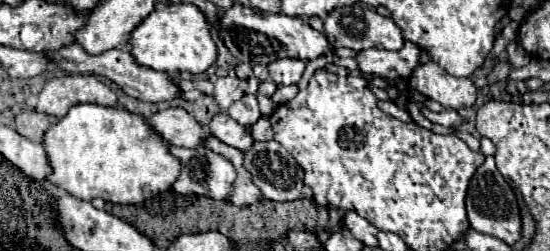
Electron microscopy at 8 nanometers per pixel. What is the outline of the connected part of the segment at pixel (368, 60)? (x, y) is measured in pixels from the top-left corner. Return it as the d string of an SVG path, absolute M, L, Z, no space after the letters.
M405 43L401 51L385 51L385 49L363 49L357 53L355 61L363 75L381 77L387 81L407 79L411 71L417 67L421 49L413 43Z

